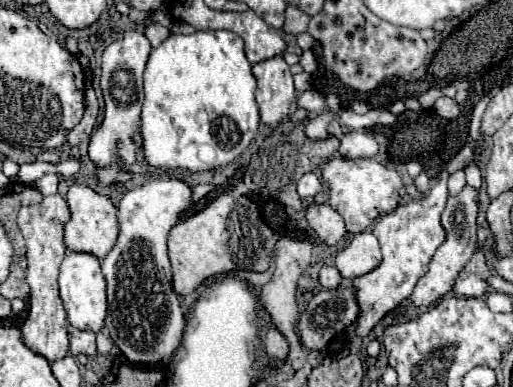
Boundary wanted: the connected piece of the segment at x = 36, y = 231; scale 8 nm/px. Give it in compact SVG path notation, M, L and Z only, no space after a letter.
M61 195L43 197L37 205L27 205L19 209L17 225L27 241L27 283L31 287L29 295L29 315L21 327L21 341L37 355L45 357L49 363L63 359L69 353L67 339L67 313L63 309L63 301L59 297L59 265L65 257L63 243L63 227L69 221L69 207Z

